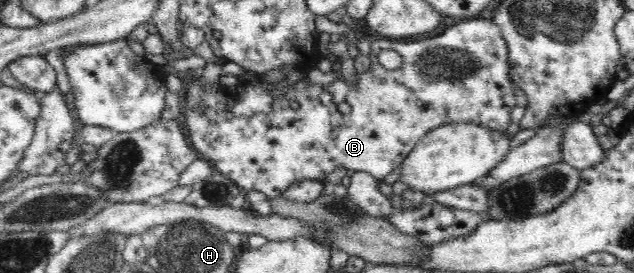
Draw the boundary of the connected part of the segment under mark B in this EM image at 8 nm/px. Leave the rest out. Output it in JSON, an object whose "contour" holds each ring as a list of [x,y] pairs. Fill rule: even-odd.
{"contour":[[[482,17],[468,21],[458,20],[453,26],[447,27],[441,33],[416,41],[411,41],[410,39],[393,41],[391,39],[374,37],[372,39],[372,49],[369,57],[371,70],[363,73],[357,72],[357,82],[355,84],[347,82],[342,77],[337,78],[331,84],[314,84],[313,80],[304,78],[295,85],[289,86],[287,91],[285,91],[285,96],[279,96],[279,98],[271,96],[261,86],[247,85],[244,81],[239,81],[236,86],[219,86],[219,90],[216,86],[213,86],[213,88],[206,90],[202,86],[201,79],[193,79],[186,84],[185,108],[182,109],[181,117],[185,131],[187,132],[188,142],[191,143],[190,146],[201,158],[210,162],[210,165],[215,168],[216,172],[229,177],[242,192],[259,190],[259,192],[263,192],[269,199],[272,199],[281,196],[295,181],[305,179],[327,180],[335,168],[346,168],[347,171],[351,170],[352,172],[369,172],[369,174],[380,181],[388,174],[391,174],[397,166],[400,166],[423,136],[427,135],[431,130],[434,130],[434,128],[444,126],[445,124],[461,122],[475,123],[481,125],[483,128],[491,128],[493,131],[503,132],[505,134],[510,134],[514,130],[511,121],[511,110],[518,106],[515,100],[514,86],[512,86],[512,82],[515,85],[515,81],[511,77],[511,71],[509,71],[507,43],[503,38],[501,27],[495,24],[495,21],[491,19],[485,20]],[[380,50],[395,50],[395,52],[398,52],[402,58],[401,67],[397,68],[397,70],[386,70],[379,63],[379,59],[377,59],[377,54],[379,54]],[[341,102],[349,104],[351,107],[349,114],[339,112],[339,104]],[[200,105],[205,105],[206,107],[202,112],[198,110]]]}

